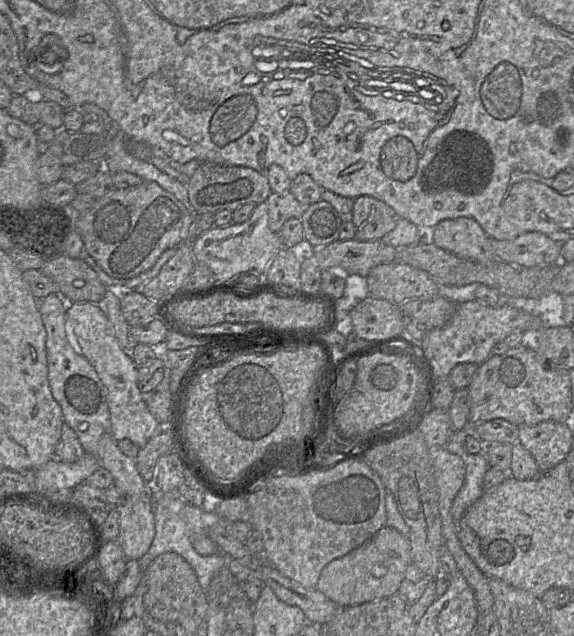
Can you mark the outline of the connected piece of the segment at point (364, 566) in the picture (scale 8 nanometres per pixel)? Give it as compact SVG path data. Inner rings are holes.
M384 526L361 546L329 562L320 573L316 589L342 608L379 600L397 594L410 564L408 539Z

